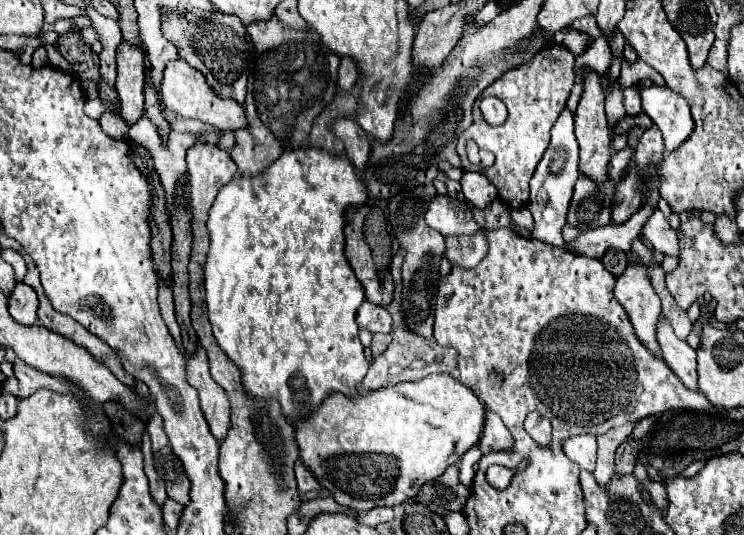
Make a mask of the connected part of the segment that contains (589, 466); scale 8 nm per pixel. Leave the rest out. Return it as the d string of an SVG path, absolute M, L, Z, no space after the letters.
M590 434L582 436L572 436L564 442L564 452L570 460L580 464L584 470L594 470L596 464L596 438Z

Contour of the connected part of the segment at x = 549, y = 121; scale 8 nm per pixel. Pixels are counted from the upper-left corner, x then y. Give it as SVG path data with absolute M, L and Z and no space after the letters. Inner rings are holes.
M550 44L546 48L546 52L536 54L530 64L508 70L494 84L490 84L486 88L486 92L482 92L482 98L496 96L506 104L508 120L502 126L490 126L482 118L480 104L474 104L474 112L472 112L474 122L458 138L458 154L462 158L462 168L482 172L496 186L498 198L508 208L524 208L528 204L530 176L534 174L534 168L538 166L538 160L542 158L544 150L548 148L550 130L554 126L554 120L560 116L562 108L566 106L566 100L568 100L572 84L574 84L572 68L574 68L572 52L558 44ZM468 138L472 138L480 148L496 154L496 162L490 168L470 164L470 160L466 156L466 140Z

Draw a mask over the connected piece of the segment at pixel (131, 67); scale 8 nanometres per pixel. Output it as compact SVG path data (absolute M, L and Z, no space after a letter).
M122 42L116 52L116 92L126 124L136 124L144 114L144 52Z

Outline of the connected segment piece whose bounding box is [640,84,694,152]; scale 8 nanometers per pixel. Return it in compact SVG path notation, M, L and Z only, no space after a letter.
M652 84L648 88L640 88L642 110L650 116L650 120L662 130L666 150L672 152L678 148L694 130L694 122L690 116L690 106L684 96L678 92Z

